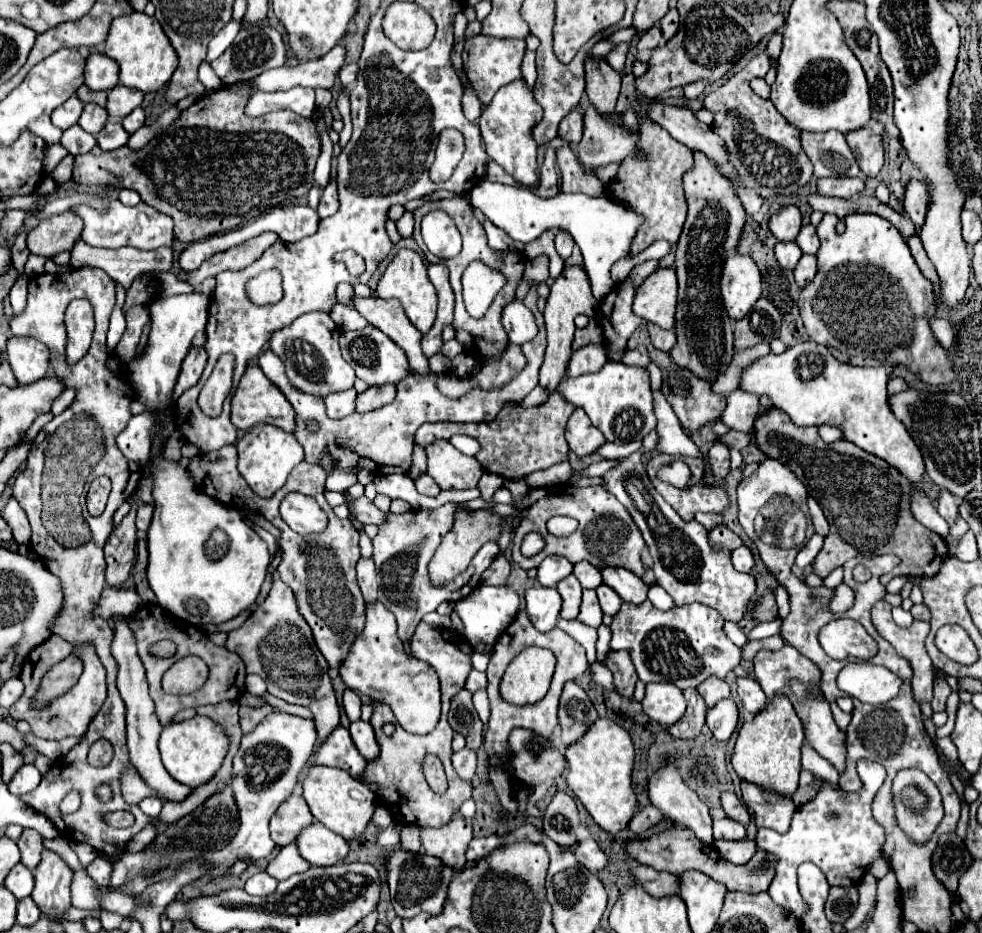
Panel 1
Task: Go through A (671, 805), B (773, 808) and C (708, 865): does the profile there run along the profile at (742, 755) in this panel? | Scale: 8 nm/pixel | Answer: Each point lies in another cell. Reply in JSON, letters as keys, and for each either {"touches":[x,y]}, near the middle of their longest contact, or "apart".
{"A":"apart","B":{"touches":[766,788]},"C":"apart"}

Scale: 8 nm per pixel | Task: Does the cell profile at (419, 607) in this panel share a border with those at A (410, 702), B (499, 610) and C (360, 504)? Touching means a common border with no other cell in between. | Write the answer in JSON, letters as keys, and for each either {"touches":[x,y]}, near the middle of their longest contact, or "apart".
{"A":{"touches":[394,617]},"B":{"touches":[469,593]},"C":{"touches":[386,519]}}

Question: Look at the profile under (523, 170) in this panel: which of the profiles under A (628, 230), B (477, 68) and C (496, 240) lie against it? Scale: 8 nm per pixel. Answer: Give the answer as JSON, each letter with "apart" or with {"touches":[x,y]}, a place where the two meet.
{"A":{"touches":[525,187]},"B":{"touches":[500,88]},"C":"apart"}

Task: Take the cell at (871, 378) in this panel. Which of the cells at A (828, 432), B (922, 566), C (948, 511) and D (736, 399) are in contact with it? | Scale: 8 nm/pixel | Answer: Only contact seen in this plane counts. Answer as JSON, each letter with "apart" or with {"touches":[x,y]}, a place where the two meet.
{"A":{"touches":[833,426]},"B":{"touches":[903,476]},"C":{"touches":[941,515]},"D":{"touches":[749,391]}}

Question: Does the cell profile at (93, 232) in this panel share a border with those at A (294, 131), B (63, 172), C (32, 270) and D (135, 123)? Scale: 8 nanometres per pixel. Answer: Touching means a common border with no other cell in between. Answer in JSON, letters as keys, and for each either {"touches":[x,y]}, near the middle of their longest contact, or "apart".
{"A":{"touches":[165,214]},"B":"apart","C":"apart","D":"apart"}

